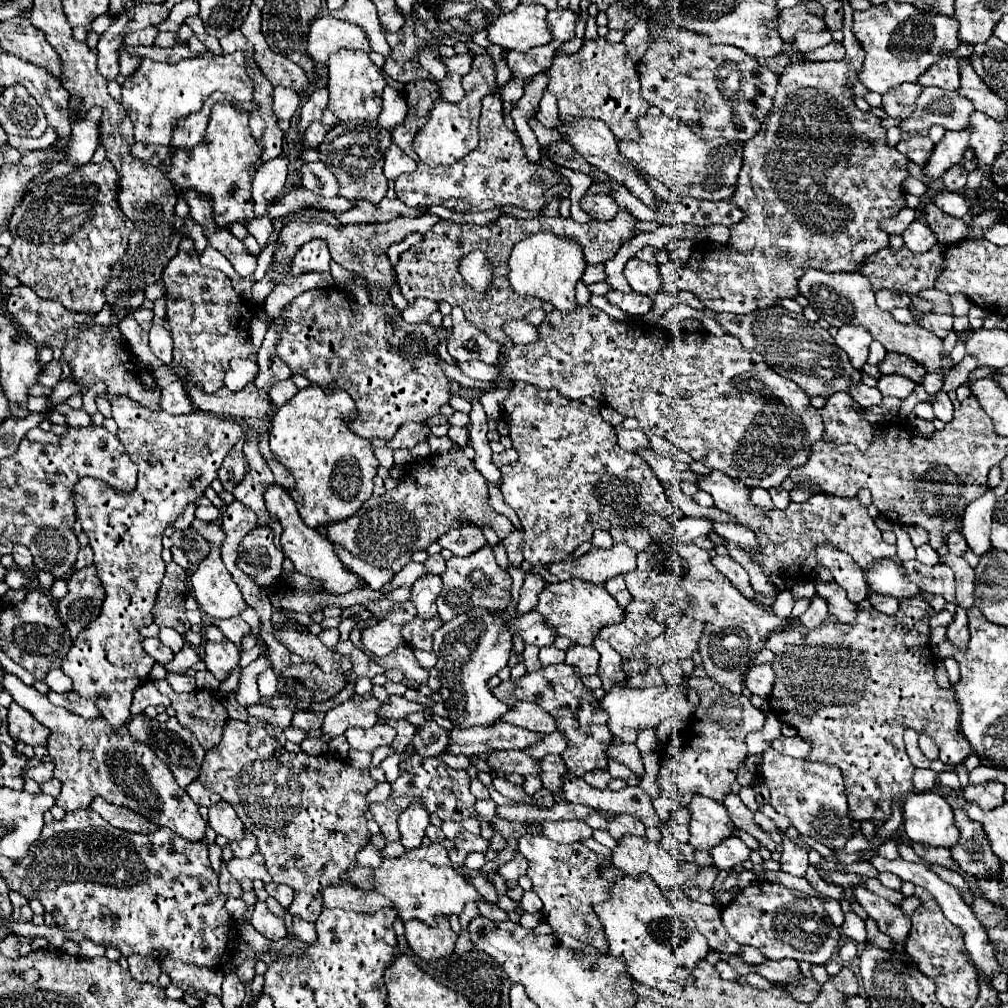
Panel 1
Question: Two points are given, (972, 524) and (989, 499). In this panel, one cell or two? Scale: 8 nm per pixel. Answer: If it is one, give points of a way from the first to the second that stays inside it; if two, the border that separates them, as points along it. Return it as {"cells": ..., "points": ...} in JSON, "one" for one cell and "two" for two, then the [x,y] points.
{"cells":"one","points":[[977,512]]}

